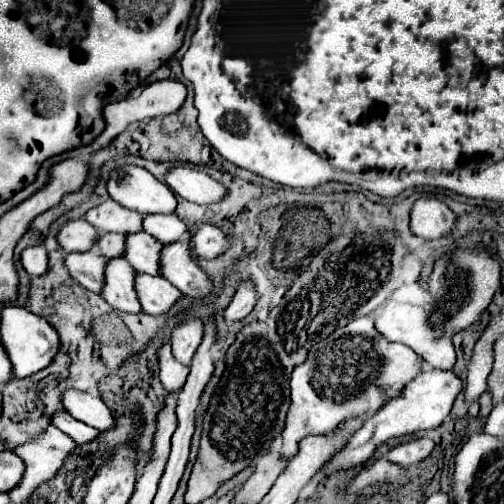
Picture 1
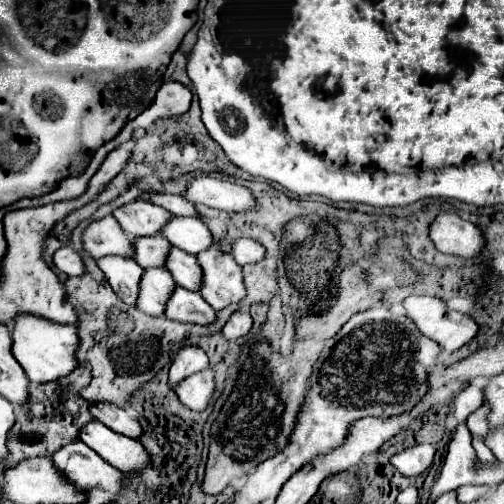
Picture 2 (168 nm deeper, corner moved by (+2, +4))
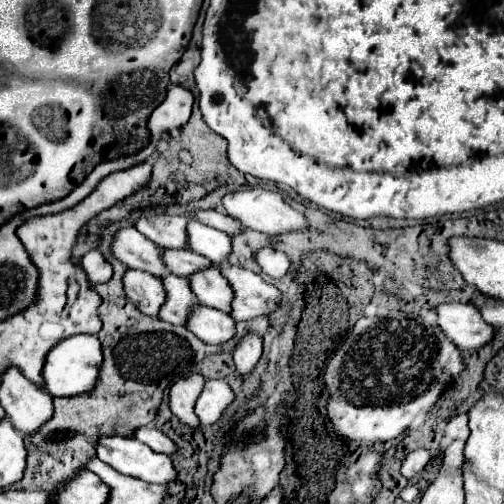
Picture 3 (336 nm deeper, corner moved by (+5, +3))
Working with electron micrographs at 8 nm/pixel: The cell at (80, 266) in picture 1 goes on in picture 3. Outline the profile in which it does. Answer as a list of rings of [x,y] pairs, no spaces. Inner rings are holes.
[[[127,270],[125,274],[125,292],[129,300],[147,316],[157,318],[161,306],[167,300],[167,290],[159,278],[139,270]]]

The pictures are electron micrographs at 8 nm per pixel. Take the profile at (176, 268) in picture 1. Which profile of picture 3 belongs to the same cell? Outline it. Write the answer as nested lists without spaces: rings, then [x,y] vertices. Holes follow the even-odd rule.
[[[229,262],[221,264],[221,272],[225,272],[225,278],[229,278],[229,284],[235,290],[231,316],[237,322],[269,316],[279,308],[283,296],[281,290],[267,284],[259,274],[245,268],[233,268]]]

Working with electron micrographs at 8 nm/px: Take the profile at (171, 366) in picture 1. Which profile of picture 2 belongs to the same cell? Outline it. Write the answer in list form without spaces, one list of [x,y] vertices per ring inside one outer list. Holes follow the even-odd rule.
[[[206,369],[206,375],[194,373],[192,377],[178,381],[172,389],[186,407],[202,411],[208,405],[208,399],[212,397],[214,391],[214,373],[210,369]]]

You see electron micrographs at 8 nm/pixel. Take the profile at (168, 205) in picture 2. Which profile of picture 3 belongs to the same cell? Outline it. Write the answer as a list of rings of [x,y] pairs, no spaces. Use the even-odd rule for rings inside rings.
[[[199,210],[197,212],[197,218],[199,222],[215,228],[215,230],[221,230],[221,232],[227,232],[227,234],[239,234],[245,226],[241,222],[237,222],[235,218],[227,216],[227,214],[219,214],[215,210]]]

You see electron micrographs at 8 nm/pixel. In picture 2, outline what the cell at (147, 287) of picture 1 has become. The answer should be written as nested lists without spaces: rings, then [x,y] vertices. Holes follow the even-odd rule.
[[[176,287],[166,301],[164,317],[184,323],[208,325],[216,319],[216,311],[200,297],[200,293],[188,291],[184,287]]]

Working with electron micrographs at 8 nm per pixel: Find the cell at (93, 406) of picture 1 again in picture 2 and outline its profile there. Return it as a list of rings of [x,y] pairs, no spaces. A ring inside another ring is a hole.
[[[100,401],[100,403],[96,403],[96,405],[90,405],[88,411],[90,411],[90,415],[92,415],[96,421],[104,423],[106,427],[110,427],[112,431],[116,431],[116,433],[120,433],[120,435],[138,439],[140,433],[142,433],[140,423],[136,421],[136,417],[134,417],[130,411],[126,411],[126,409],[118,407],[118,405],[112,405],[112,403],[108,403],[108,401]]]

